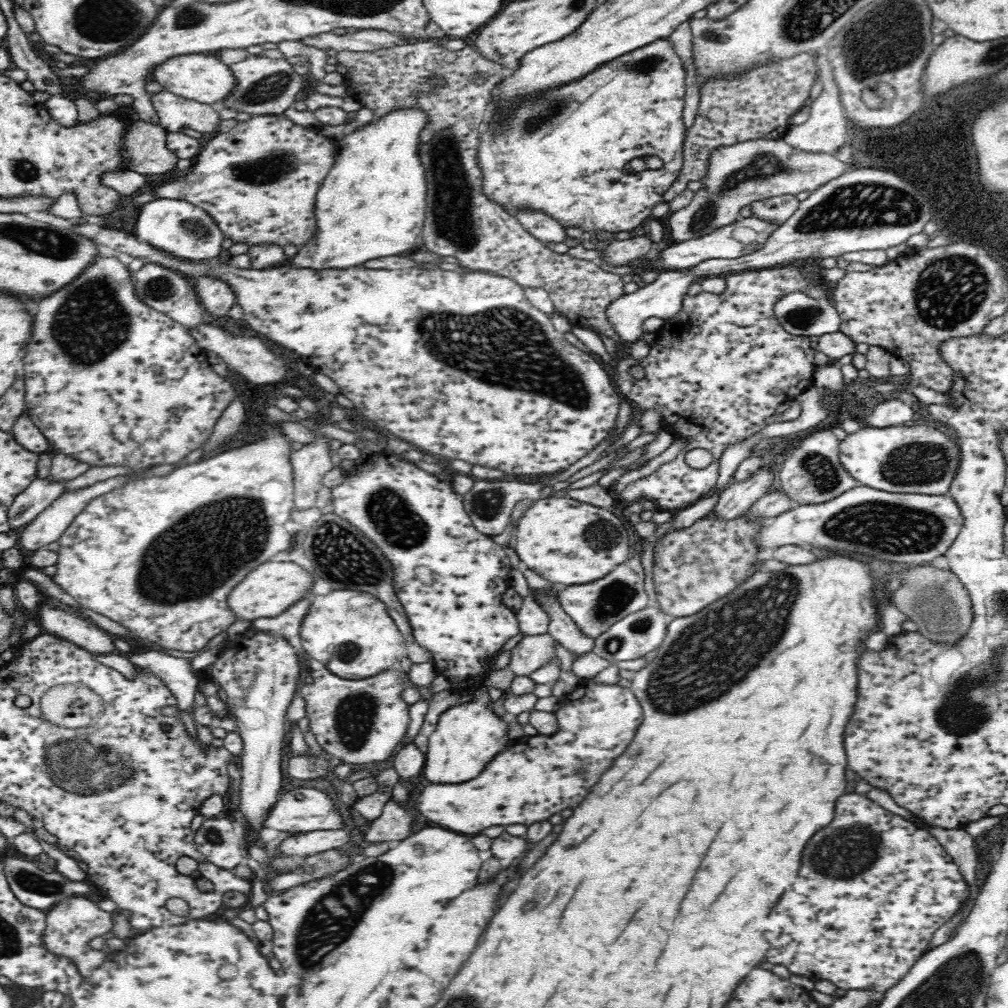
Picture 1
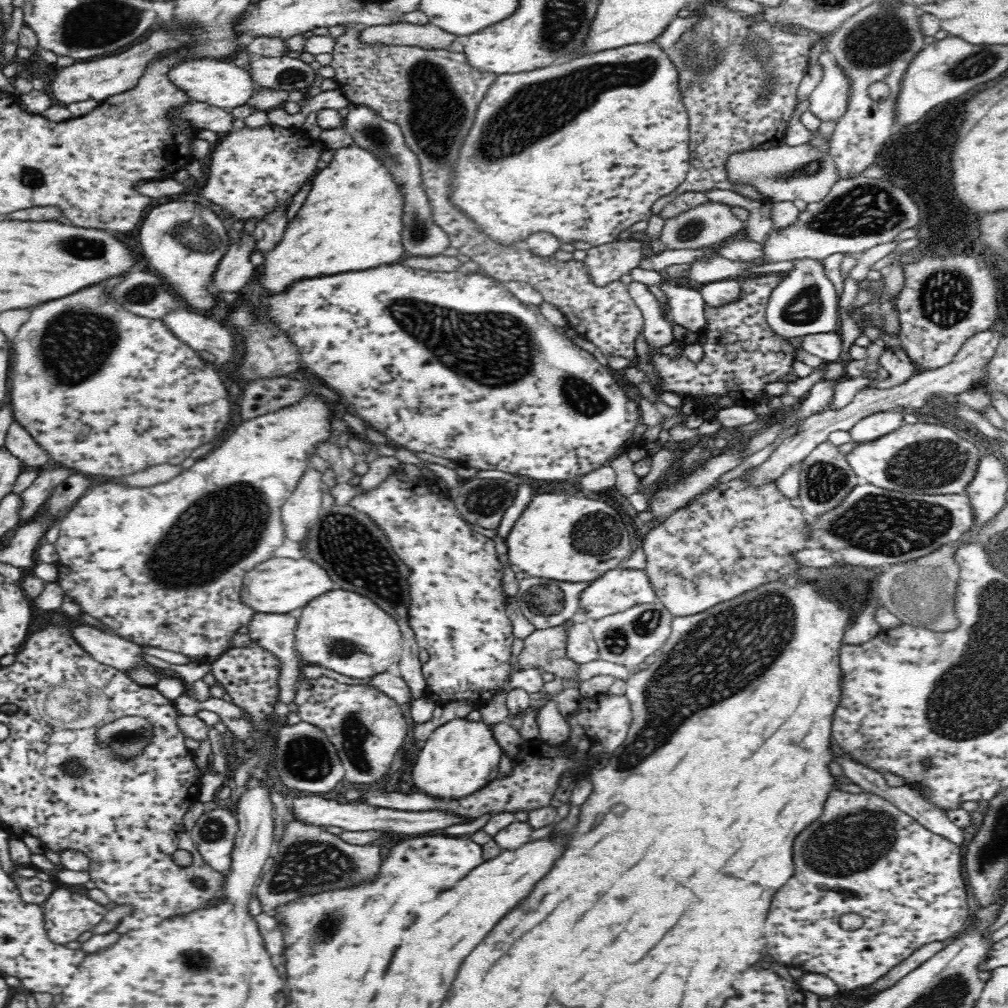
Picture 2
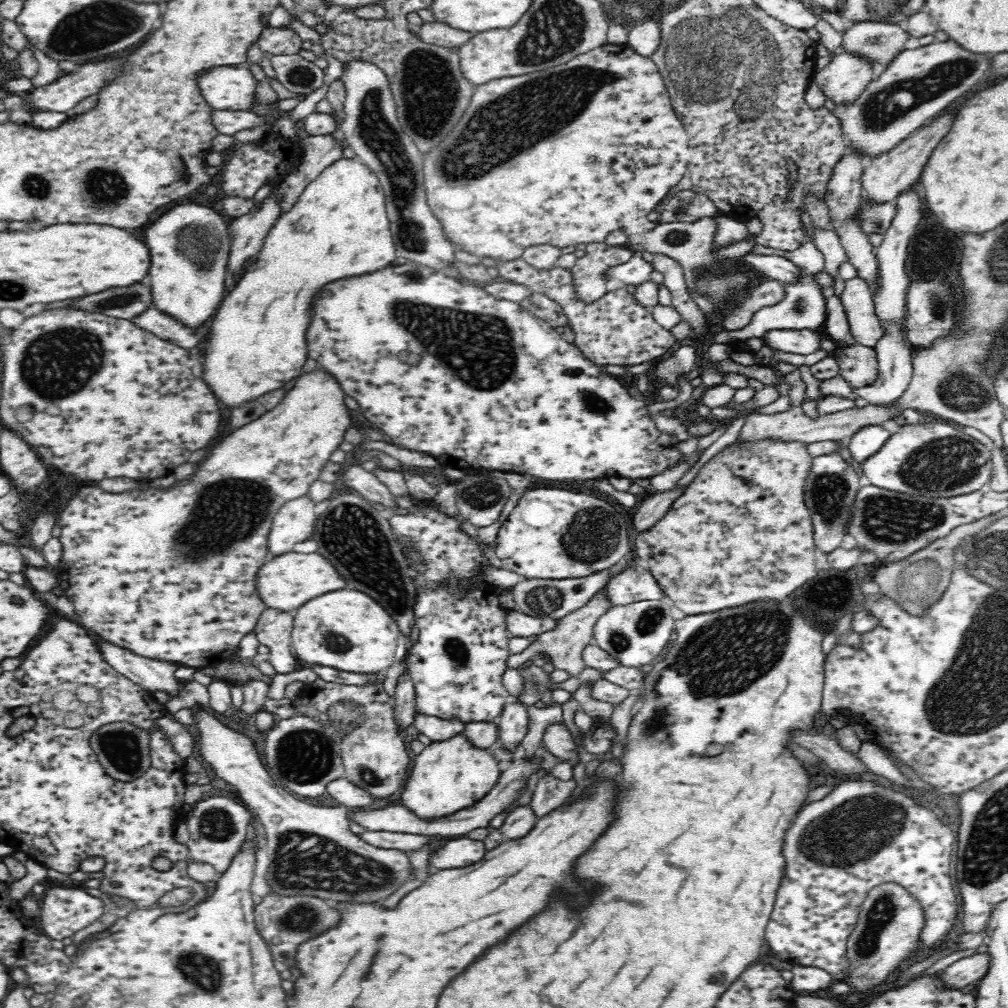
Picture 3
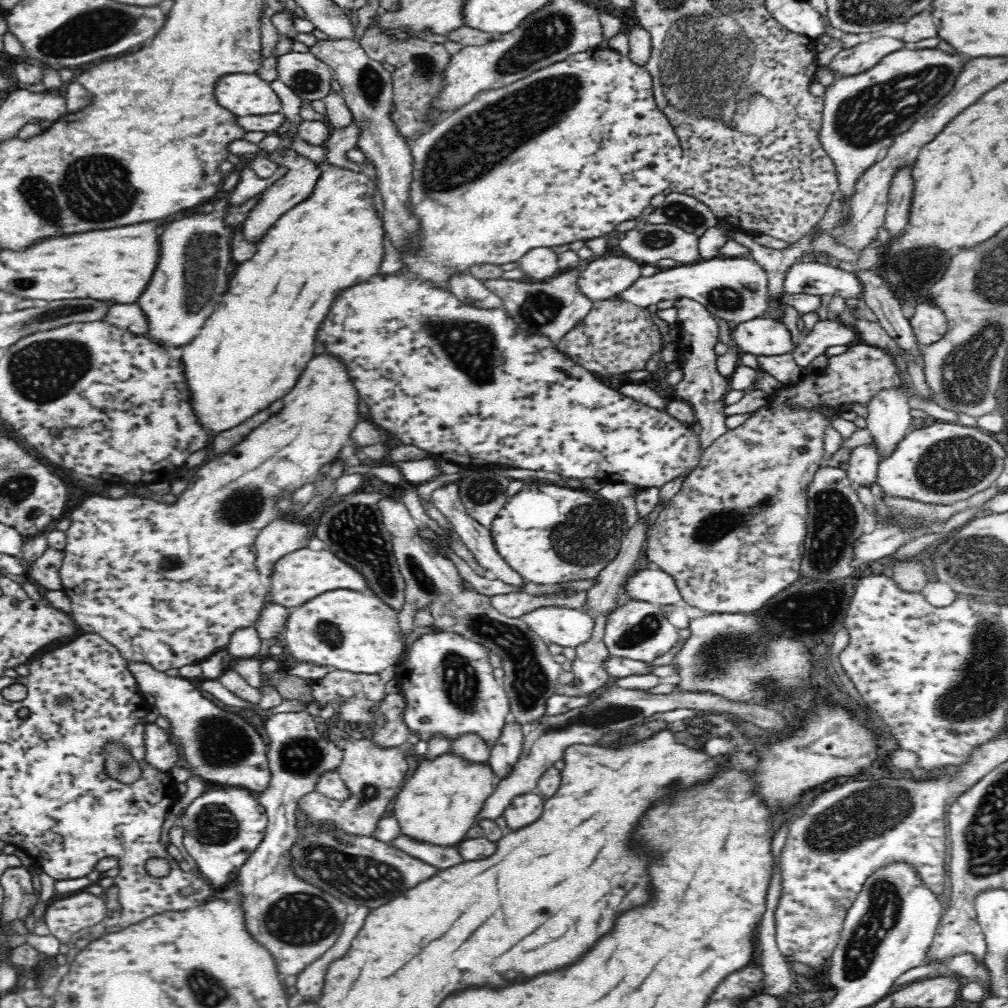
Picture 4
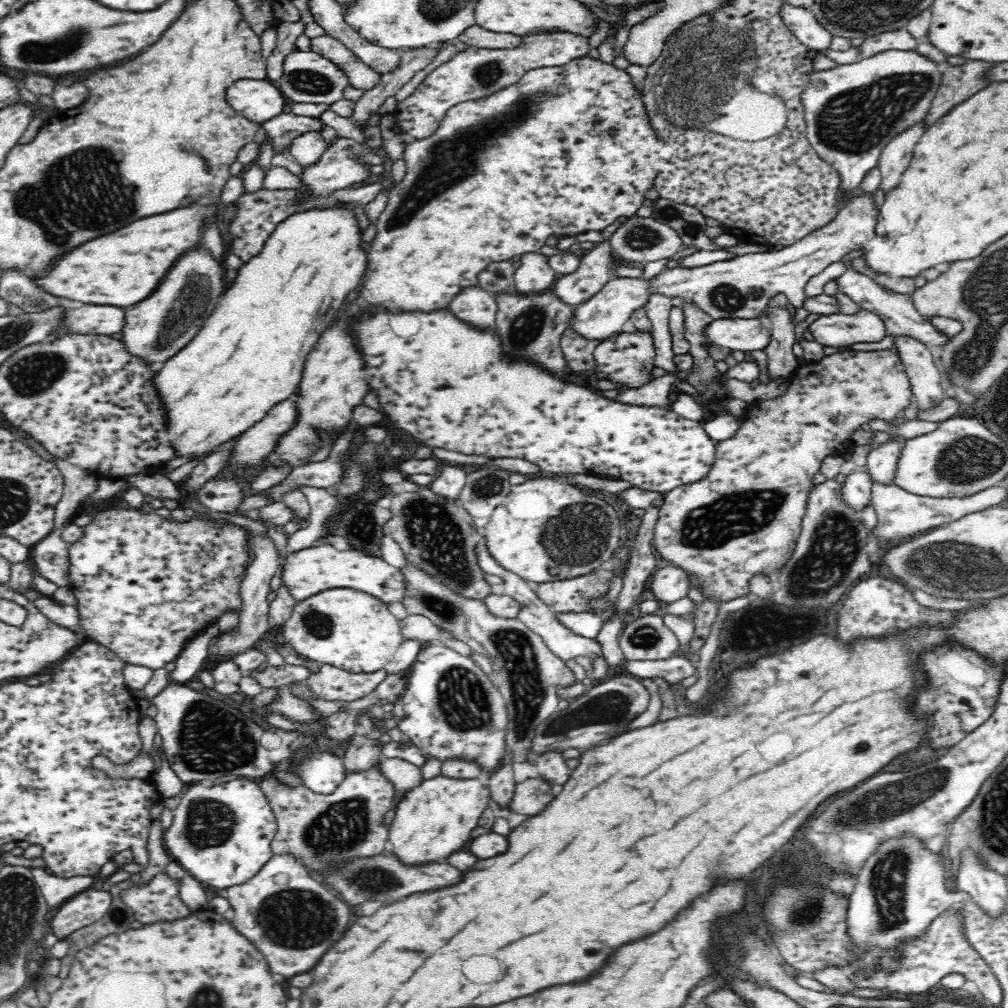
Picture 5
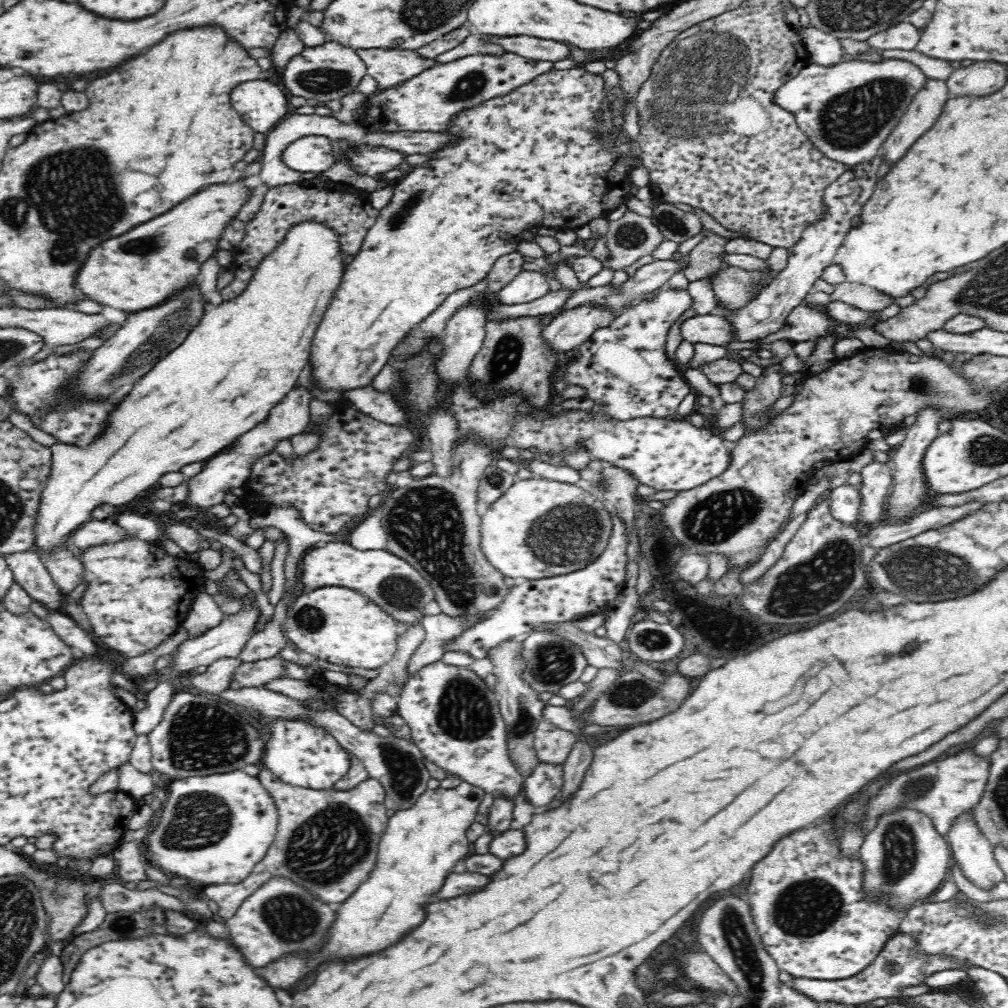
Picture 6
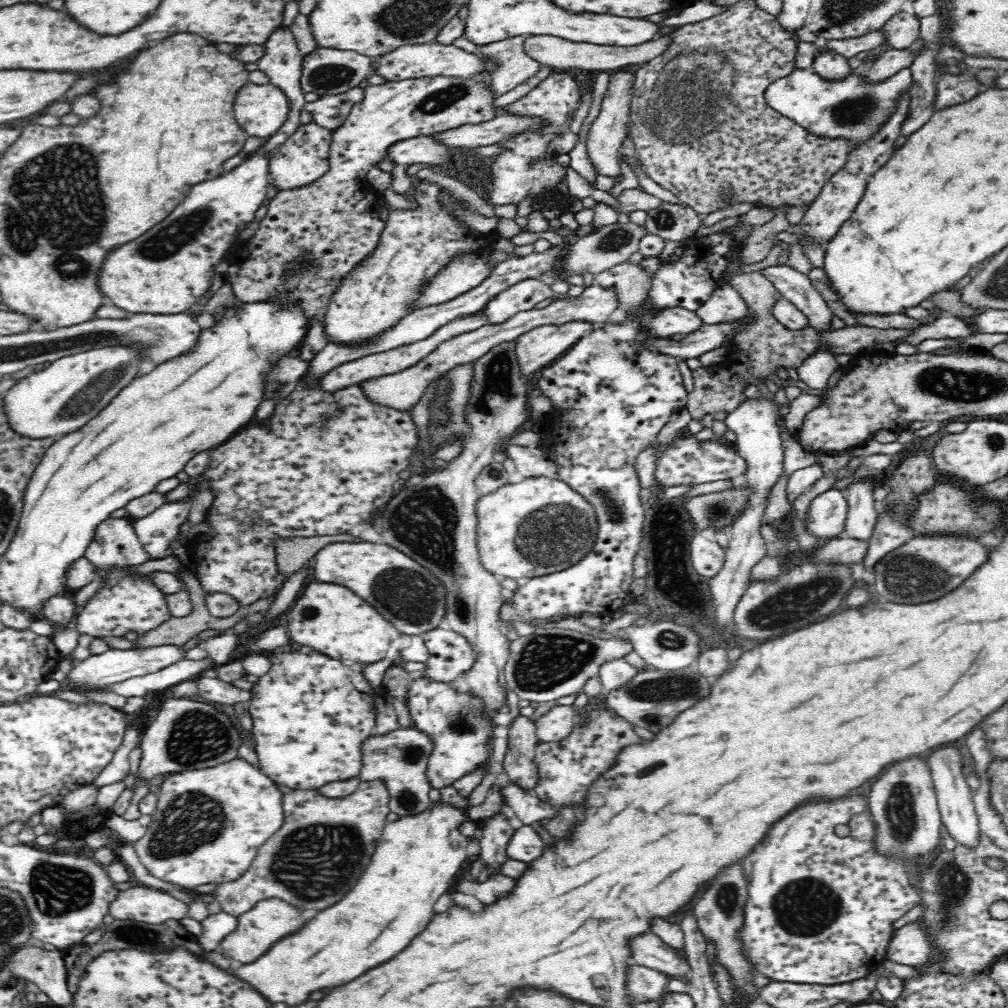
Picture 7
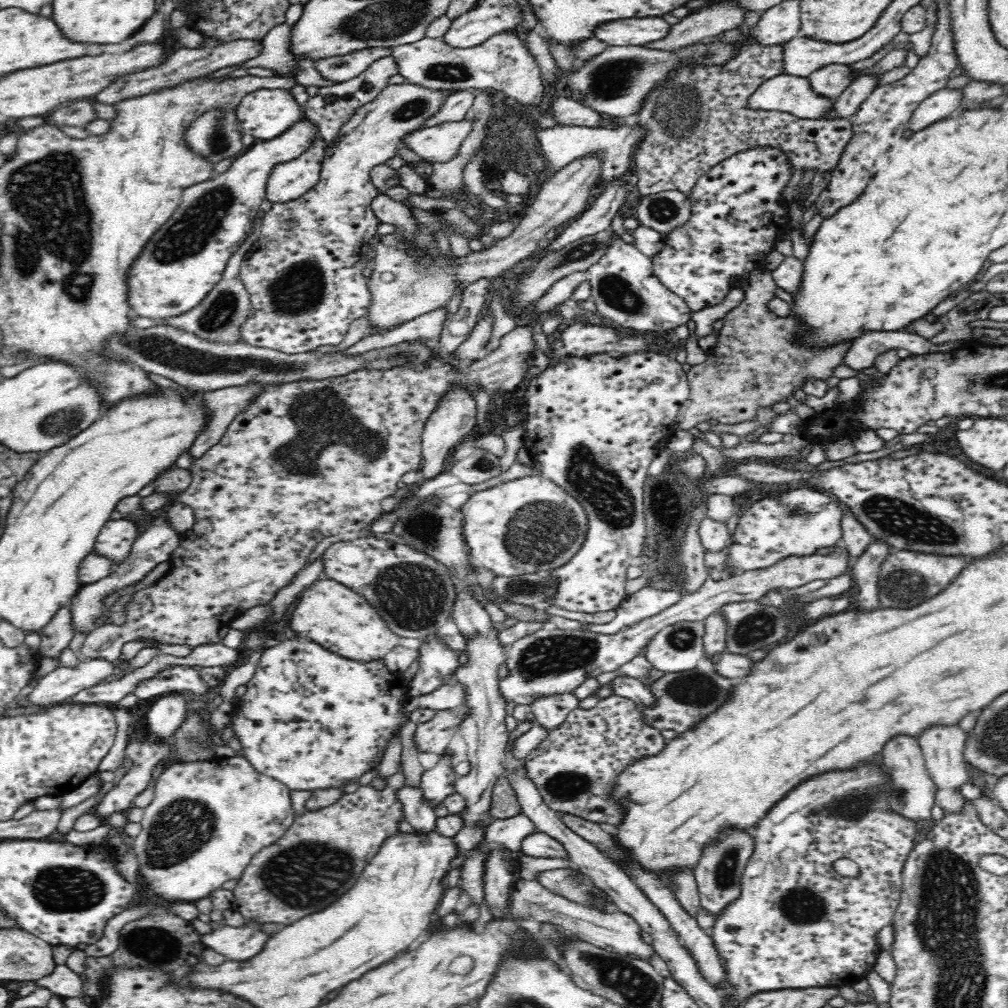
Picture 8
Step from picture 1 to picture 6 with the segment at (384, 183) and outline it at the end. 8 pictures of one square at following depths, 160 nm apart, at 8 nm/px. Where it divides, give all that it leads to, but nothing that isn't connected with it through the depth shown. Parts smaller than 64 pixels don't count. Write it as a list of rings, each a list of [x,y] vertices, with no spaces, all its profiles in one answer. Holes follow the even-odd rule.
[[[302,220],[302,222],[294,222],[294,226],[288,228],[286,236],[282,238],[283,242],[276,246],[275,250],[268,254],[268,257],[260,262],[254,272],[251,282],[242,294],[238,294],[232,300],[223,300],[218,306],[209,306],[206,314],[200,324],[175,349],[172,349],[164,358],[160,359],[144,376],[129,387],[129,393],[123,398],[123,401],[111,412],[109,423],[105,428],[105,432],[101,437],[94,439],[85,449],[74,445],[62,445],[54,443],[51,446],[52,466],[49,474],[49,481],[41,492],[39,511],[37,512],[36,528],[35,528],[35,548],[43,560],[43,555],[48,554],[54,548],[65,548],[66,540],[70,540],[72,532],[80,529],[86,522],[91,520],[90,514],[96,506],[100,504],[112,504],[114,507],[120,504],[128,504],[131,500],[141,497],[144,493],[158,486],[158,478],[166,472],[176,472],[186,464],[193,462],[207,461],[214,455],[226,450],[231,444],[242,434],[252,430],[254,426],[262,422],[276,404],[278,404],[285,394],[292,392],[298,382],[300,372],[304,370],[304,366],[309,360],[313,336],[330,301],[334,298],[336,291],[340,288],[342,280],[344,280],[344,272],[348,265],[345,265],[344,254],[340,247],[339,234],[329,226],[321,222],[313,220]]]

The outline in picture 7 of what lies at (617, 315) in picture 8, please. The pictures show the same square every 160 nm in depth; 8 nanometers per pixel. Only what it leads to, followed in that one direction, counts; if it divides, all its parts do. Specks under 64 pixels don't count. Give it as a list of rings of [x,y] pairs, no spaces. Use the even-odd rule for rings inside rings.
[[[620,264],[595,276],[600,287],[614,287],[620,306],[632,315],[646,300],[650,293],[652,279],[640,265]],[[670,308],[658,316],[644,318],[644,325],[653,331],[657,338],[670,338],[673,334],[690,334],[702,328],[704,322],[694,311],[684,308]]]

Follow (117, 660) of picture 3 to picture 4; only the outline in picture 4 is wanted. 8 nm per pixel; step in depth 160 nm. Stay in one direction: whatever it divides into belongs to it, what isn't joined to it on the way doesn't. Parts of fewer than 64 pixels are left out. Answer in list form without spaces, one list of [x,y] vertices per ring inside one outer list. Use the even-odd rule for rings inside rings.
[[[126,660],[126,667],[134,675],[139,689],[155,696],[154,705],[158,712],[172,724],[170,732],[182,749],[182,760],[186,766],[176,765],[169,770],[176,783],[185,783],[192,774],[198,774],[210,783],[248,790],[257,798],[270,790],[269,746],[244,718],[214,706],[184,677],[166,675],[147,662]],[[297,811],[294,820],[296,840],[288,848],[292,873],[346,904],[378,908],[438,872],[434,866],[428,866],[374,837],[348,834],[331,820],[309,822]]]

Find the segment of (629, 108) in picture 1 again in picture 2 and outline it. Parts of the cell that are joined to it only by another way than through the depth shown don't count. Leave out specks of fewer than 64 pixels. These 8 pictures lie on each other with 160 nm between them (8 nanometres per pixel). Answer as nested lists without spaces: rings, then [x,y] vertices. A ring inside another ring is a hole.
[[[656,42],[624,46],[624,48],[588,53],[583,57],[570,59],[568,62],[556,63],[544,68],[521,72],[518,74],[498,75],[489,86],[486,96],[479,104],[472,128],[460,147],[458,164],[452,177],[451,201],[463,210],[492,241],[500,245],[513,246],[523,244],[526,236],[532,232],[549,232],[562,243],[575,240],[589,242],[594,247],[615,242],[618,235],[640,220],[652,216],[652,205],[678,188],[686,178],[690,165],[689,116],[685,109],[677,68],[667,50],[660,48]]]

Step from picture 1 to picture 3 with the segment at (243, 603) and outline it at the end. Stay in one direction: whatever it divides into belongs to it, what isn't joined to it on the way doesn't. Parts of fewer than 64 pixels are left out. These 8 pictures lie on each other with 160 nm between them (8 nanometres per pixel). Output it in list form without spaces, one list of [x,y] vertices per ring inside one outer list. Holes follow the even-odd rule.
[[[287,552],[269,558],[256,572],[256,593],[262,599],[267,608],[294,612],[309,600],[344,588],[346,582],[336,570],[330,566],[328,560],[324,560],[320,554]]]

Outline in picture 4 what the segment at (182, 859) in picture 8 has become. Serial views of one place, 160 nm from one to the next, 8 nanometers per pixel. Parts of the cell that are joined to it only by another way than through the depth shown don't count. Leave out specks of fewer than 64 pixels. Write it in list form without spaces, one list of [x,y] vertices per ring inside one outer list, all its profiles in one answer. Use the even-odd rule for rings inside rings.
[[[225,788],[203,793],[193,800],[182,816],[184,850],[194,858],[200,872],[216,890],[229,886],[236,874],[262,842],[267,814],[258,798],[242,788]]]

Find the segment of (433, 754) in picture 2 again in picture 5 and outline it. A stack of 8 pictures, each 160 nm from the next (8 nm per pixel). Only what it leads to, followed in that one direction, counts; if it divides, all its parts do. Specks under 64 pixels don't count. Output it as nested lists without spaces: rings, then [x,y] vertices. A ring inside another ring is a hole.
[[[438,774],[426,778],[401,800],[394,803],[395,818],[389,826],[393,852],[406,865],[444,862],[452,852],[462,850],[470,840],[470,832],[479,825],[479,818],[492,795],[479,778],[450,778]]]

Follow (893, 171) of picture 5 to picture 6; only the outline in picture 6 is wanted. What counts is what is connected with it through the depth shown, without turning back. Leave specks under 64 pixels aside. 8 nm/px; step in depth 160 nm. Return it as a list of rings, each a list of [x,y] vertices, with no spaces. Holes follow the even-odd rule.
[[[928,78],[924,88],[915,94],[907,113],[901,116],[899,123],[883,142],[879,150],[882,163],[892,168],[910,150],[912,144],[934,126],[947,100],[947,84],[942,80]]]

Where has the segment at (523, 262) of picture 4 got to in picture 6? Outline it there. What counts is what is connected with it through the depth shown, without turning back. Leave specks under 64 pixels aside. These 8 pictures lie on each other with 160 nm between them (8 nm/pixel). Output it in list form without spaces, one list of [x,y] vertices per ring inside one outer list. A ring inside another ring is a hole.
[[[532,270],[520,272],[504,290],[500,290],[498,298],[502,304],[514,305],[532,302],[549,291],[547,276]]]

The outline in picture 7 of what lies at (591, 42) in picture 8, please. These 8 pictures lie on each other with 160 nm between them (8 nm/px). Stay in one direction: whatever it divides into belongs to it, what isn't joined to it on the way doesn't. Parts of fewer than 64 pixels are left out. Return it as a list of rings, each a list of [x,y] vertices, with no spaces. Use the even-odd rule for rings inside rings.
[[[662,31],[661,34],[652,41],[642,43],[637,46],[600,46],[586,42],[569,42],[556,36],[530,35],[523,43],[523,48],[528,56],[535,61],[546,66],[552,66],[556,70],[566,70],[573,68],[578,72],[590,73],[599,71],[613,72],[617,69],[636,66],[660,56],[671,44],[670,31]]]

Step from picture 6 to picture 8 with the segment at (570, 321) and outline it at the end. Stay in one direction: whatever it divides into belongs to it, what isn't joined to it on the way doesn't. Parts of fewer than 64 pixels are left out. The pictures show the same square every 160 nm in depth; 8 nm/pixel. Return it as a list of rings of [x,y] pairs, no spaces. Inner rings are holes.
[[[534,324],[521,325],[501,337],[501,345],[491,353],[484,353],[480,360],[472,363],[467,369],[455,374],[449,363],[430,367],[424,370],[408,369],[404,366],[384,369],[358,369],[345,376],[336,376],[316,382],[295,381],[282,386],[270,386],[266,392],[260,393],[255,401],[241,412],[228,426],[228,430],[215,444],[198,460],[191,464],[192,480],[190,486],[178,494],[178,499],[190,506],[196,517],[196,524],[191,530],[181,534],[180,544],[172,551],[169,558],[171,569],[169,573],[159,582],[158,586],[151,586],[135,592],[132,596],[131,605],[127,608],[126,623],[122,626],[107,624],[92,629],[85,638],[84,644],[79,652],[83,658],[105,658],[116,660],[122,652],[122,646],[136,638],[153,638],[164,644],[187,644],[196,648],[205,644],[220,644],[222,639],[218,638],[216,631],[223,625],[228,625],[235,617],[241,615],[245,610],[262,604],[269,604],[276,593],[285,587],[305,566],[310,552],[324,538],[342,534],[342,532],[358,532],[369,529],[374,520],[385,511],[383,503],[389,501],[392,496],[399,492],[398,483],[400,478],[410,472],[418,471],[422,456],[421,434],[428,416],[432,414],[434,406],[438,404],[440,396],[444,396],[451,385],[462,383],[468,385],[472,394],[476,394],[476,384],[480,383],[488,394],[502,393],[505,390],[513,391],[519,384],[524,385],[531,367],[531,358],[538,350],[533,334]]]

